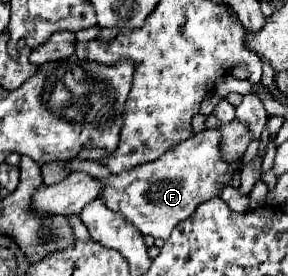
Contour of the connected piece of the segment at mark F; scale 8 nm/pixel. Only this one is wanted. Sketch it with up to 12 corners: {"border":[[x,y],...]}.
{"border":[[207,129],[131,171],[69,161],[111,211],[169,239],[241,171]]}

